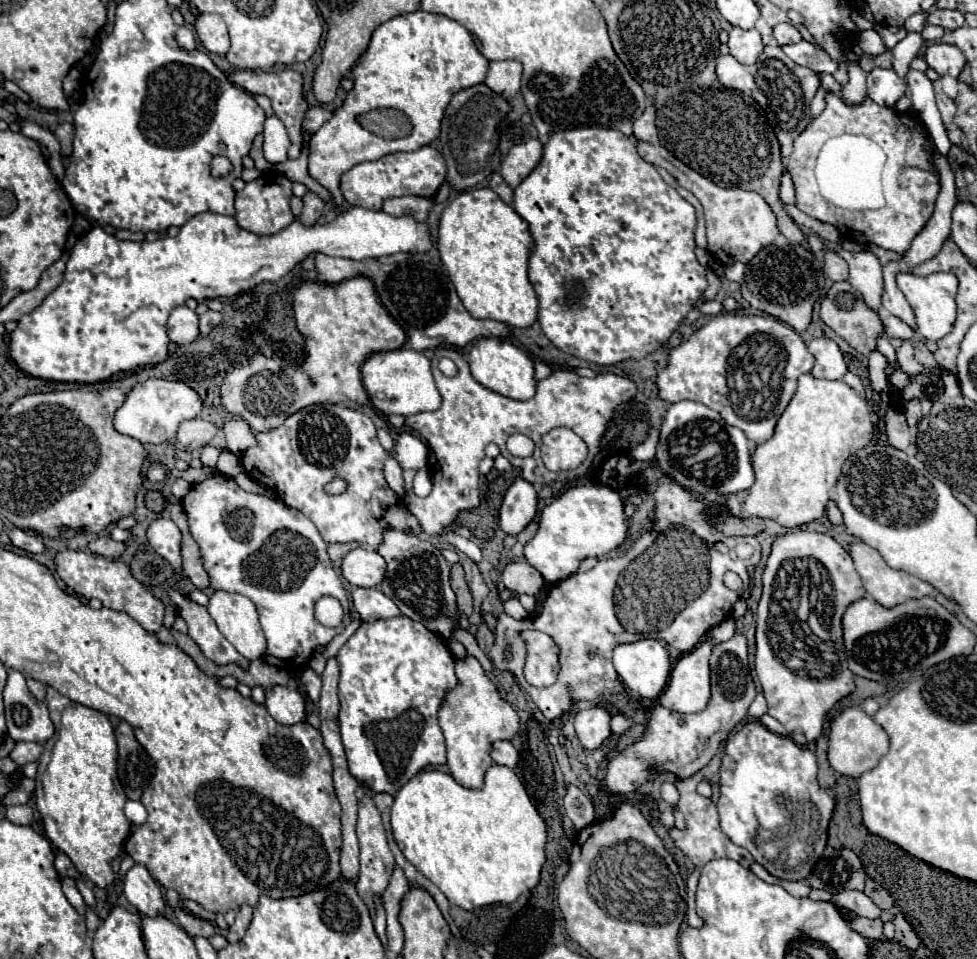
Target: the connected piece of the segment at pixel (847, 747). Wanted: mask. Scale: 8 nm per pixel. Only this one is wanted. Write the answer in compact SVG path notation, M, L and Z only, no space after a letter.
M860 707L844 709L830 725L830 745L828 745L828 761L840 773L848 777L860 777L862 773L876 767L880 757L888 751L888 733L870 715L866 715Z

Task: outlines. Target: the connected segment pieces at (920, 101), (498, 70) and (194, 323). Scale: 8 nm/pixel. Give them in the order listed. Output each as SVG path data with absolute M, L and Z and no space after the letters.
M910 69L908 77L906 77L906 83L908 83L908 91L912 95L912 109L924 121L934 147L942 155L948 155L952 143L950 143L950 139L946 135L946 127L944 127L944 123L940 119L940 111L938 111L936 101L934 101L932 81L922 71Z
M492 61L484 83L504 99L512 99L520 91L520 79L522 65L518 61Z
M186 305L176 307L168 319L168 337L178 345L188 345L200 335L198 315Z

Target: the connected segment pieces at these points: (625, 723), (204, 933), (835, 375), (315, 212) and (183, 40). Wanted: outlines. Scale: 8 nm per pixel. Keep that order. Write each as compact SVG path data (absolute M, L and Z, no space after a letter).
M612 715L612 719L610 719L610 729L612 729L612 733L624 733L628 727L632 725L632 721L630 719L626 719L624 715Z
M176 909L176 919L178 919L178 923L182 925L182 929L190 935L190 937L212 937L216 931L214 931L214 927L208 923L208 921L204 921L204 919L200 919L200 917L194 917L194 915L190 915L190 913L186 913L186 911L178 911Z
M826 337L812 339L808 343L808 351L816 357L816 365L812 367L812 375L820 379L842 379L848 371L844 355L840 347Z
M308 191L308 193L302 197L302 201L304 201L304 211L302 211L302 215L300 215L298 219L300 219L304 225L314 225L316 221L320 221L320 215L322 215L322 211L324 211L324 199L318 197L316 193Z
M178 27L178 31L176 31L176 41L178 41L178 45L180 45L182 49L186 49L186 51L196 49L196 37L194 37L194 33L192 33L188 27Z

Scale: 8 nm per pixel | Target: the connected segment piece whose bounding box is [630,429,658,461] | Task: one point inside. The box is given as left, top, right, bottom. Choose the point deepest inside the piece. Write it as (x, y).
(644, 450)

